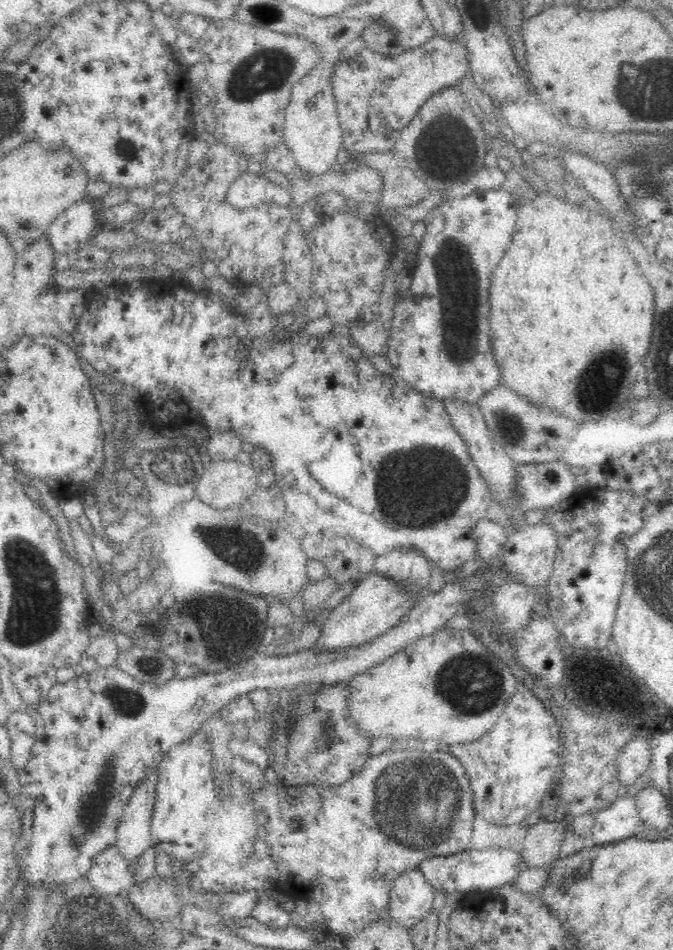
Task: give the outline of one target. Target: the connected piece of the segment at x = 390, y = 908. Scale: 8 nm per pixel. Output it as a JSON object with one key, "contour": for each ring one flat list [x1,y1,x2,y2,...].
{"contour":[[415,867,394,879,384,915,400,926,411,929,440,902,434,887,424,878,422,871]]}

